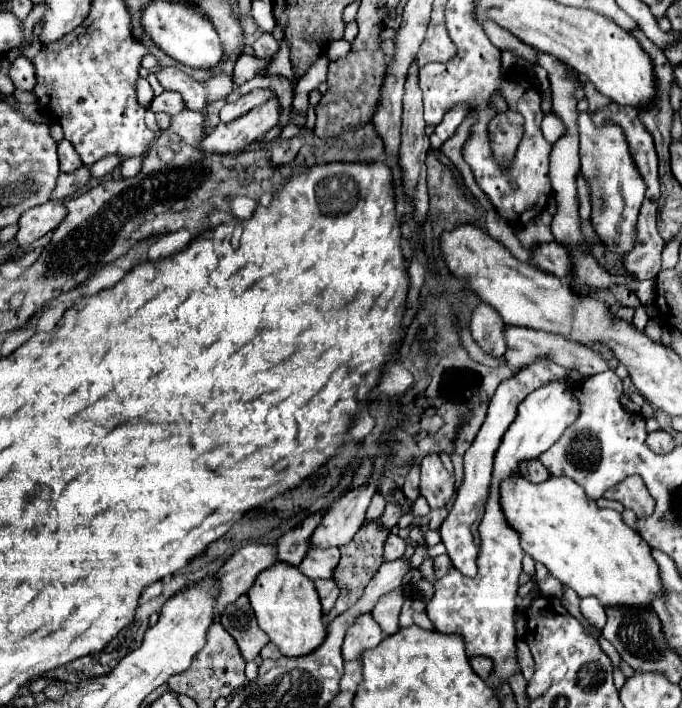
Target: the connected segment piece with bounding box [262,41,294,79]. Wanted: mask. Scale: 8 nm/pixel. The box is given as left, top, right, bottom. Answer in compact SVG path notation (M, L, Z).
M282 41L280 45L280 51L274 55L274 61L270 63L270 67L262 73L262 75L268 75L268 73L278 73L278 75L284 75L288 79L292 79L292 63L290 63L290 57L288 57L288 45L286 41Z

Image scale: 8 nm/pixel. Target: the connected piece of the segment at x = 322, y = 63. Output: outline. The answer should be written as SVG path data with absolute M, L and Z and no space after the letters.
M322 53L322 55L312 63L312 67L304 73L304 77L300 77L300 81L298 81L298 85L296 85L296 91L310 93L310 91L314 91L320 83L324 83L324 81L326 81L328 65L330 65L330 59L328 59L326 53Z

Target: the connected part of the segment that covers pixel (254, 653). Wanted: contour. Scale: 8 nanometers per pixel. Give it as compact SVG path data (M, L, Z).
M246 595L238 597L224 609L220 623L238 643L244 661L254 661L260 655L262 647L268 643L268 635L258 627Z

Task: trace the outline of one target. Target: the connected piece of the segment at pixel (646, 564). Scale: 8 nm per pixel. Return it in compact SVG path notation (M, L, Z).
M518 473L518 475L514 475L514 479L506 479L506 481L502 483L500 493L502 493L502 509L504 509L506 519L508 519L510 525L516 527L516 529L520 531L520 535L522 535L522 537L520 537L520 545L522 545L522 549L524 549L534 561L546 565L548 571L550 571L550 573L552 573L564 587L570 587L572 591L576 591L578 597L596 597L596 599L602 603L602 607L638 607L638 609L650 609L654 597L656 597L656 595L662 595L664 587L662 587L662 579L660 579L660 571L658 571L658 563L656 563L654 557L652 557L652 549L650 549L650 545L648 545L648 543L646 543L646 541L644 541L632 527L628 527L628 525L624 523L622 513L616 513L616 511L612 511L612 509L600 509L600 507L596 505L596 501L588 499L588 497L582 493L582 487L576 485L572 479L568 479L568 477L550 477L548 481L544 481L544 483L536 483L536 485L534 485L534 483L526 481L526 479Z

